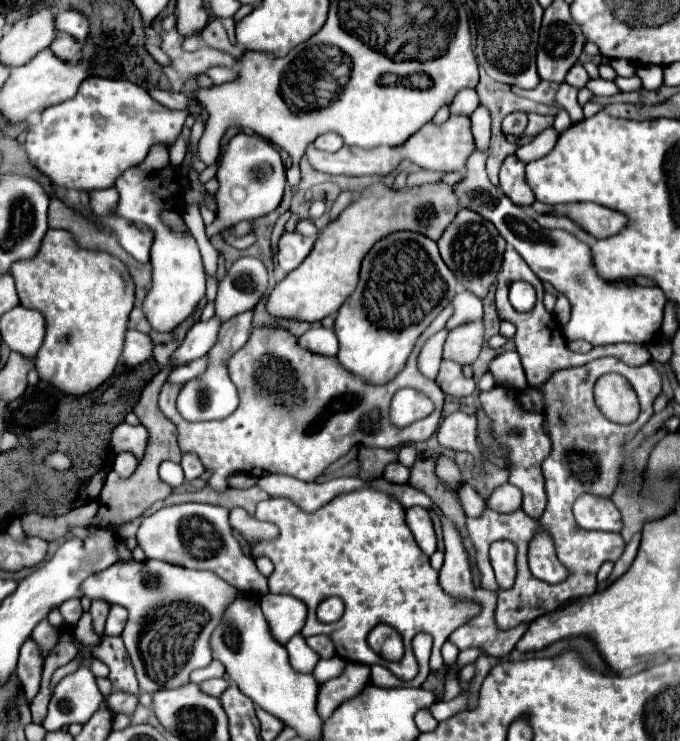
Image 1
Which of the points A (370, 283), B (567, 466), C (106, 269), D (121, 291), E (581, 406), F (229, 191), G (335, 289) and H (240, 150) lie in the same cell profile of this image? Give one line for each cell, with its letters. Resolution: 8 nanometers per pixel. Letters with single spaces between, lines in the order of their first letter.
A
B E
C D
F H
G

